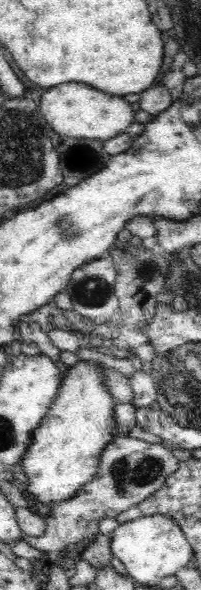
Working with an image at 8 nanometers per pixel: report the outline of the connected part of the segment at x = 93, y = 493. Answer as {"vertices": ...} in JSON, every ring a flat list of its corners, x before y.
{"vertices":[[117,435,117,438,115,438,113,442,109,443,108,446,105,446,105,450,103,450,103,454,101,458,99,458,99,466,97,466,97,471,95,476,93,476,93,479,90,482,87,482,87,485,84,485,79,491,77,491,75,497,68,498,68,500,65,500,64,502,59,502,50,505,51,514,49,514,49,516,45,518,47,529,45,530,44,534,42,536,39,536,38,538,27,537,26,541,33,548,37,548,40,551,43,551,51,556,58,555,59,552,62,552,63,554,80,552,84,544,91,542,95,538,96,534,99,533,98,522,100,519,102,518,116,519,116,517,119,516,119,514,125,512,125,510,129,510,133,506,139,505,141,502,143,502,144,498,151,497,161,486,163,486,163,484,165,484,167,478,169,478,171,474,174,474,179,469,179,464,180,461,174,456,173,451,167,450,167,448,163,448,162,444,144,442,143,440,138,440,137,438,130,438,129,435,127,436]]}

